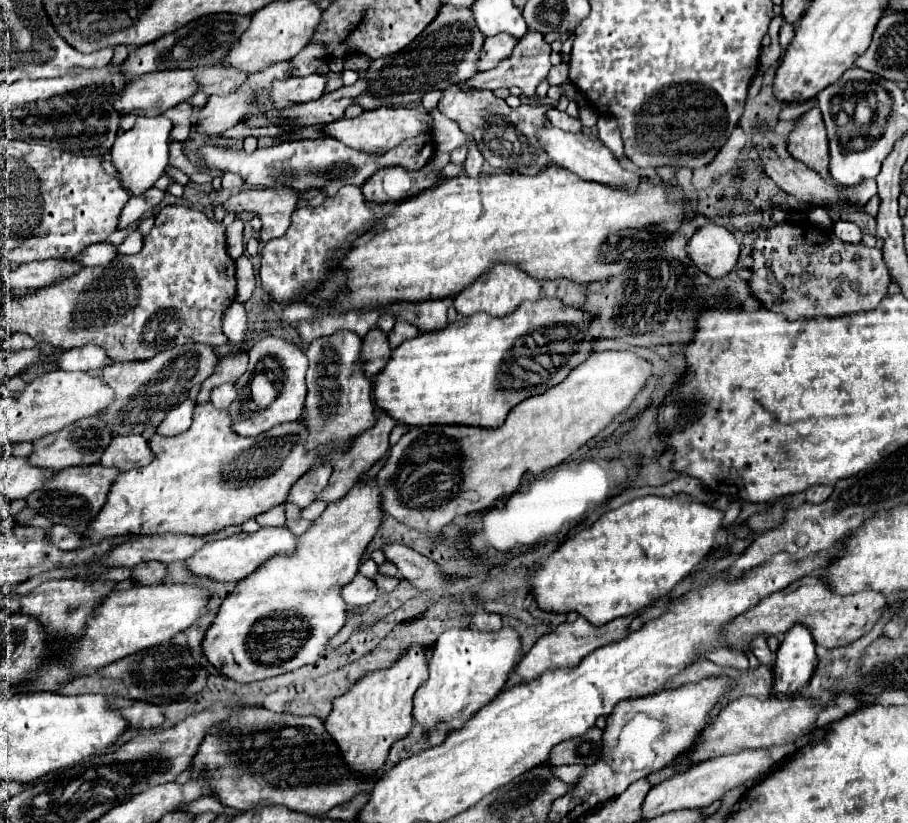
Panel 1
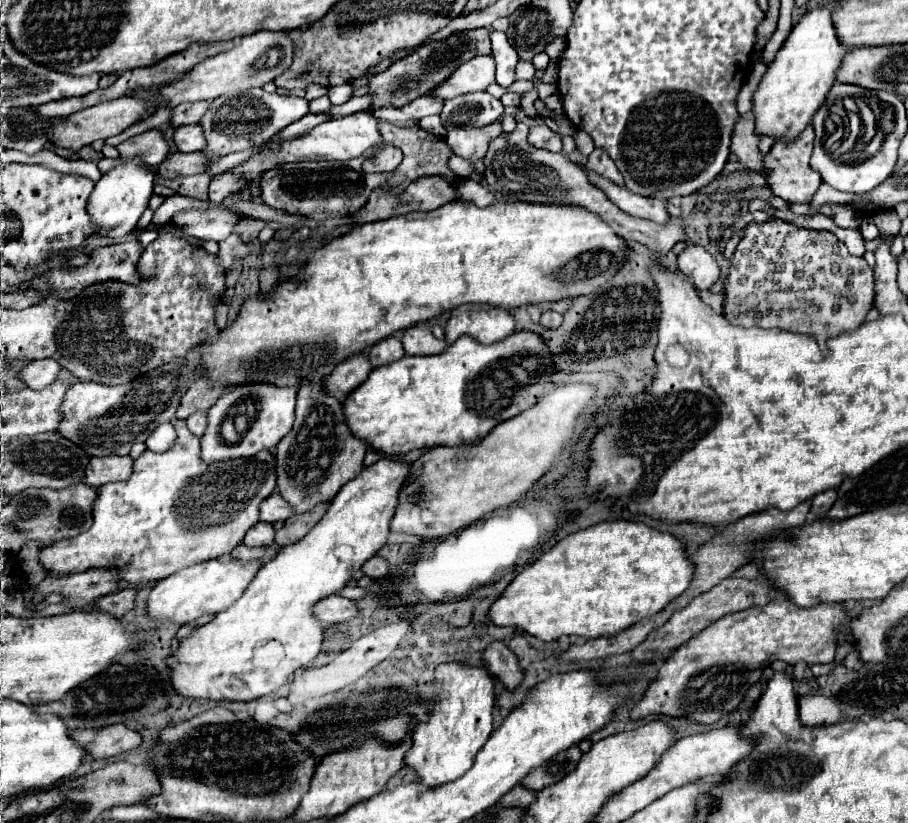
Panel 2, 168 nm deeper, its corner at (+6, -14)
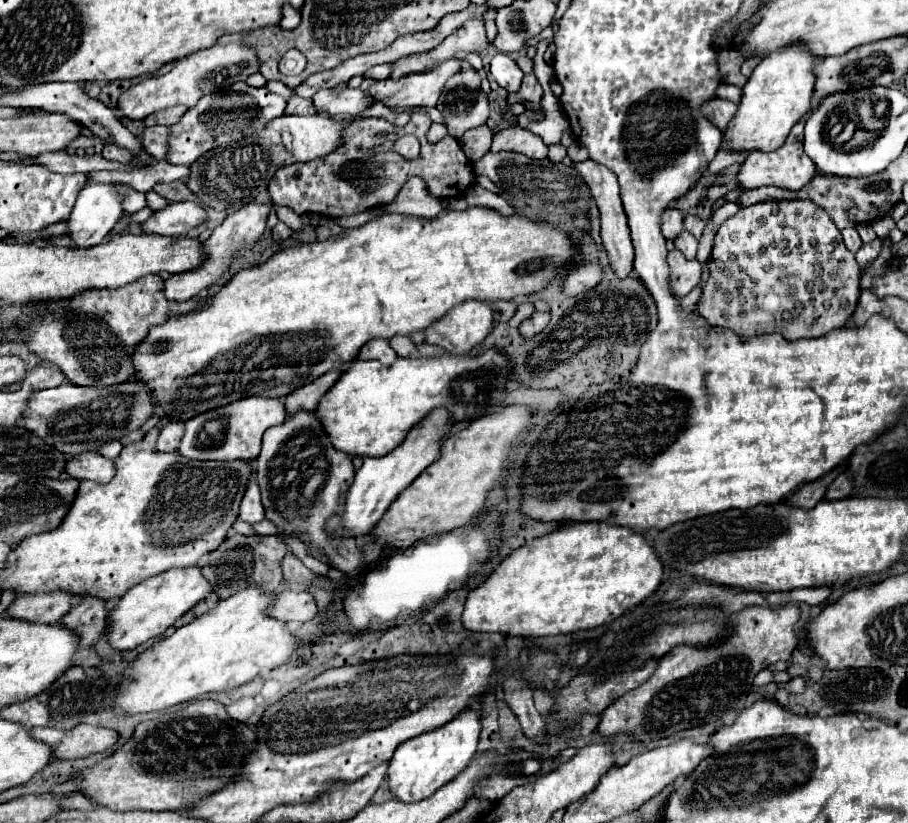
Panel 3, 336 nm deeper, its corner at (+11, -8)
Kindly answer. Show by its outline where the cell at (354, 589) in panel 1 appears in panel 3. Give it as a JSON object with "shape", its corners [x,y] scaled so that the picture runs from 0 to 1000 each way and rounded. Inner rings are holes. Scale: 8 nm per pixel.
{"shape":[[[312,717],[305,722],[298,748],[312,756],[340,756],[349,748],[349,744],[349,734],[340,719]]]}

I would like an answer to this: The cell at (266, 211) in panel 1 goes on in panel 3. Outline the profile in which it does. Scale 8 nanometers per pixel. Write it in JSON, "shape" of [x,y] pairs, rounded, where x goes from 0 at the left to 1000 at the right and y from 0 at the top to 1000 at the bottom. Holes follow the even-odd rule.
{"shape":[[[188,245],[155,275],[162,284],[199,287],[224,272],[228,272],[228,258],[217,245]]]}

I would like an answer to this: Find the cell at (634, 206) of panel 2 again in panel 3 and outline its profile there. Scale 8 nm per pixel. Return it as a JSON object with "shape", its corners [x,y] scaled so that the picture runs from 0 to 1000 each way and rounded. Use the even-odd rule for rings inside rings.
{"shape":[[[739,250],[735,255],[730,255],[728,279],[735,292],[741,292],[752,279],[752,258],[746,253],[739,253]]]}

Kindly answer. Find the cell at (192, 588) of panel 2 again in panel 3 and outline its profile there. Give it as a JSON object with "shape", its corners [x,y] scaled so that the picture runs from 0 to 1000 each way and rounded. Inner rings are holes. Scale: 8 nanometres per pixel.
{"shape":[[[206,688],[206,690],[188,690],[180,697],[173,697],[169,702],[162,702],[160,707],[153,707],[144,717],[140,717],[138,724],[133,724],[131,734],[120,746],[120,783],[127,790],[146,790],[153,783],[173,775],[182,768],[182,763],[191,761],[195,751],[199,751],[204,744],[208,744],[213,736],[217,736],[221,729],[226,729],[230,722],[235,722],[235,710],[224,702],[224,695],[219,688]]]}

